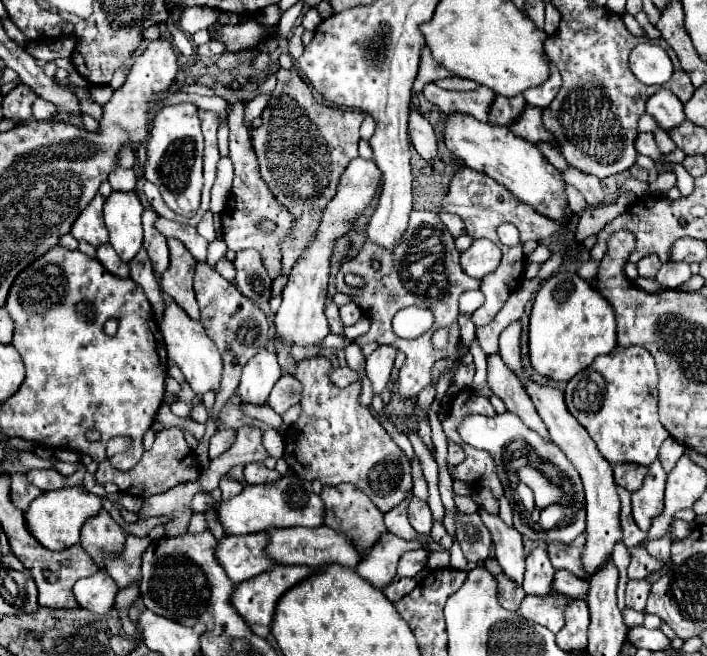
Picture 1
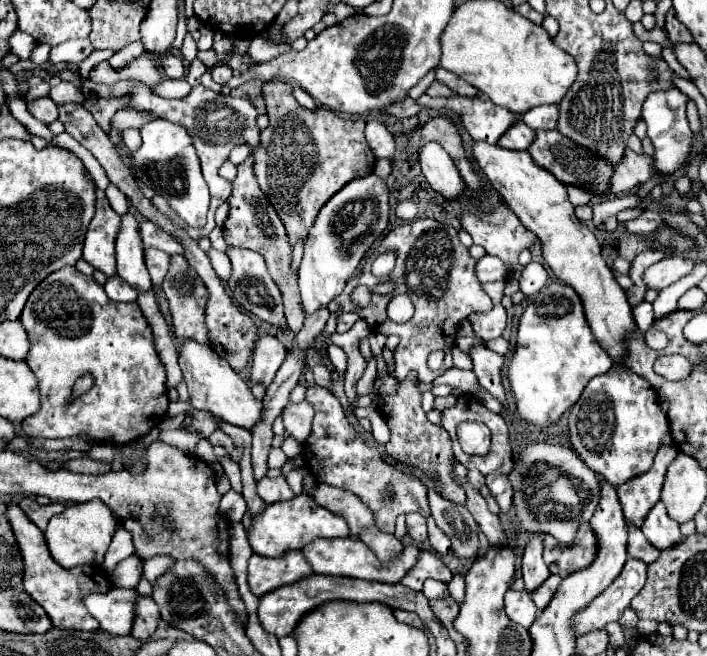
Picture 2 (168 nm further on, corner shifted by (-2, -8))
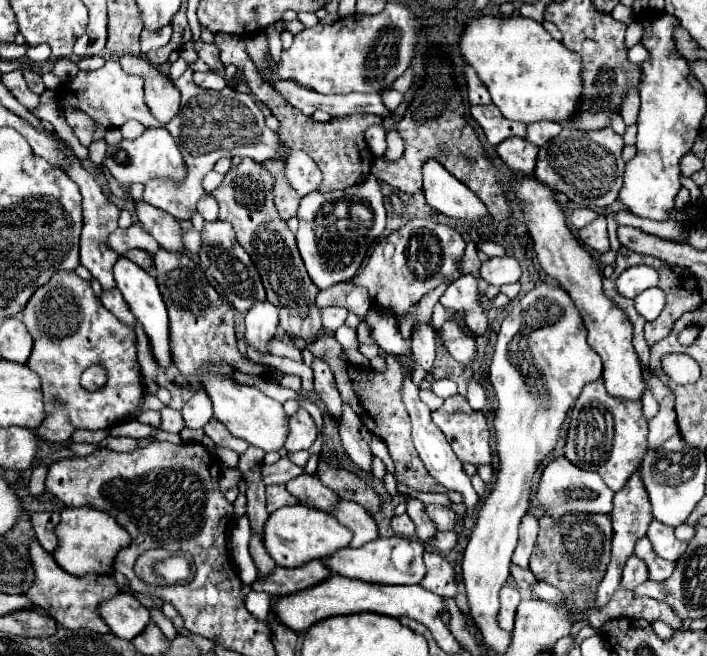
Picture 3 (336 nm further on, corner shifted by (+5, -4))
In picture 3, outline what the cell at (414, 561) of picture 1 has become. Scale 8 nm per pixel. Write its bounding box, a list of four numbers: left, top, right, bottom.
[421,551,457,597]

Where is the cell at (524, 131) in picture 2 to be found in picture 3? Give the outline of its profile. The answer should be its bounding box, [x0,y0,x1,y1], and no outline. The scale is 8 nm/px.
[497,139,539,177]

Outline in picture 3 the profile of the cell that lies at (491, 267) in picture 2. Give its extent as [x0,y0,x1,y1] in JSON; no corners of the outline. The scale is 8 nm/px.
[481,255,521,285]

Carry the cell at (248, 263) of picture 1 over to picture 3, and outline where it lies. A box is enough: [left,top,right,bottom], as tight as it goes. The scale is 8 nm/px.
[199,221,265,313]

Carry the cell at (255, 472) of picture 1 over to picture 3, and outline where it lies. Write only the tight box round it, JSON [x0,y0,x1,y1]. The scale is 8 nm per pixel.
[267,485,299,513]

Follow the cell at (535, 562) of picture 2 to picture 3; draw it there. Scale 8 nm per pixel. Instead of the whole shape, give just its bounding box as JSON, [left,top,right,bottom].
[513,513,537,569]

